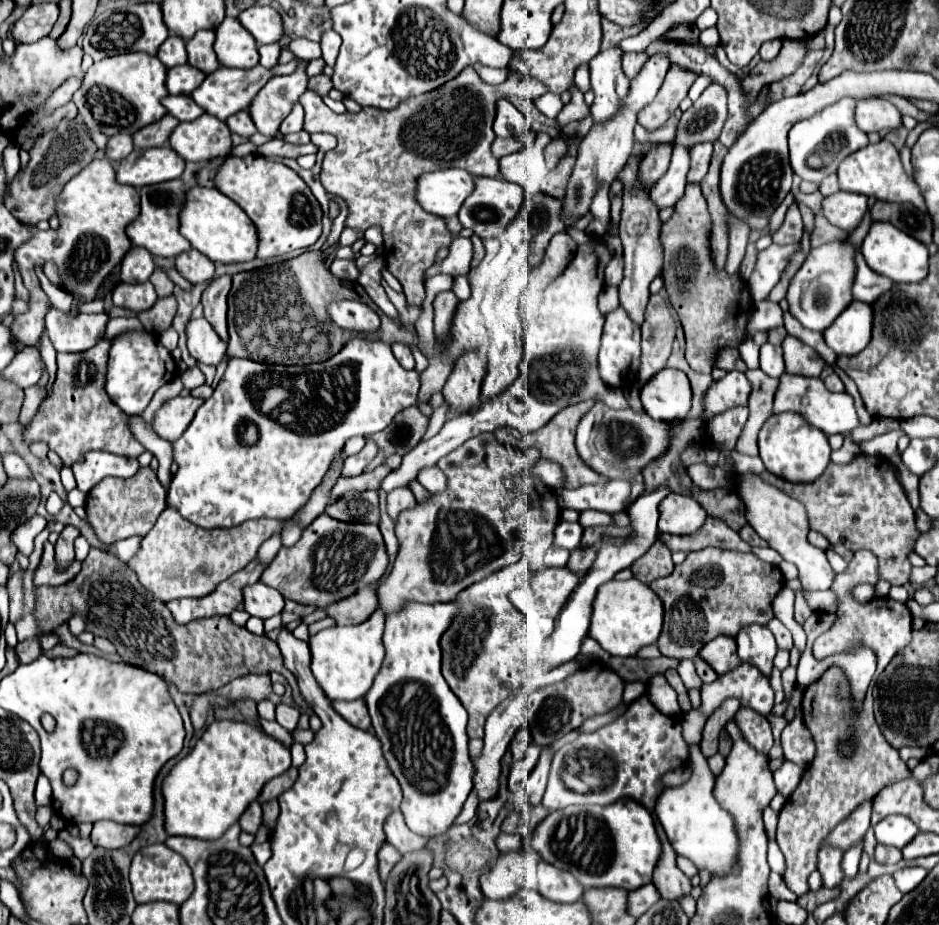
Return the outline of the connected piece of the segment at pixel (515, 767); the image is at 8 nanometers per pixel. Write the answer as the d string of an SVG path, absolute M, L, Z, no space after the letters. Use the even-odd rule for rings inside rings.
M530 745L528 751L526 751L526 757L512 763L510 777L508 777L508 785L510 785L510 791L512 791L512 793L518 793L518 791L524 787L524 783L526 783L530 771L532 771L532 769L536 767L536 763L538 763L540 751L542 751L542 747Z

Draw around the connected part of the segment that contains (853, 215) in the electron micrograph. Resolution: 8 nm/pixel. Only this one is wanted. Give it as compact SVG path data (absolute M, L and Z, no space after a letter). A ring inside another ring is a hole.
M838 191L838 193L822 199L822 213L832 225L836 225L844 231L854 231L860 225L862 215L868 207L866 199L868 197L858 195L858 193Z

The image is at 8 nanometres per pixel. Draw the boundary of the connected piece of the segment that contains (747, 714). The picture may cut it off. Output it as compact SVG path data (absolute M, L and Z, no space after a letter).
M740 707L734 719L754 749L760 753L768 753L772 749L772 731L766 717L748 707Z

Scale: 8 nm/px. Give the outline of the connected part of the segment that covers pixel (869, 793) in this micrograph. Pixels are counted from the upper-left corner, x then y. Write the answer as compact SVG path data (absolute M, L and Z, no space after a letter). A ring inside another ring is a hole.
M828 669L820 681L804 691L802 713L804 723L816 741L816 757L808 765L798 789L786 799L776 833L778 847L788 865L784 879L796 895L804 895L810 889L808 877L816 871L816 853L828 831L846 819L862 801L874 799L886 785L910 777L910 769L900 759L898 751L884 739L876 720L870 719L874 718L873 690L867 690L862 709L855 715L850 703L850 689L840 669ZM850 737L858 751L854 757L842 759L838 755L838 741Z

